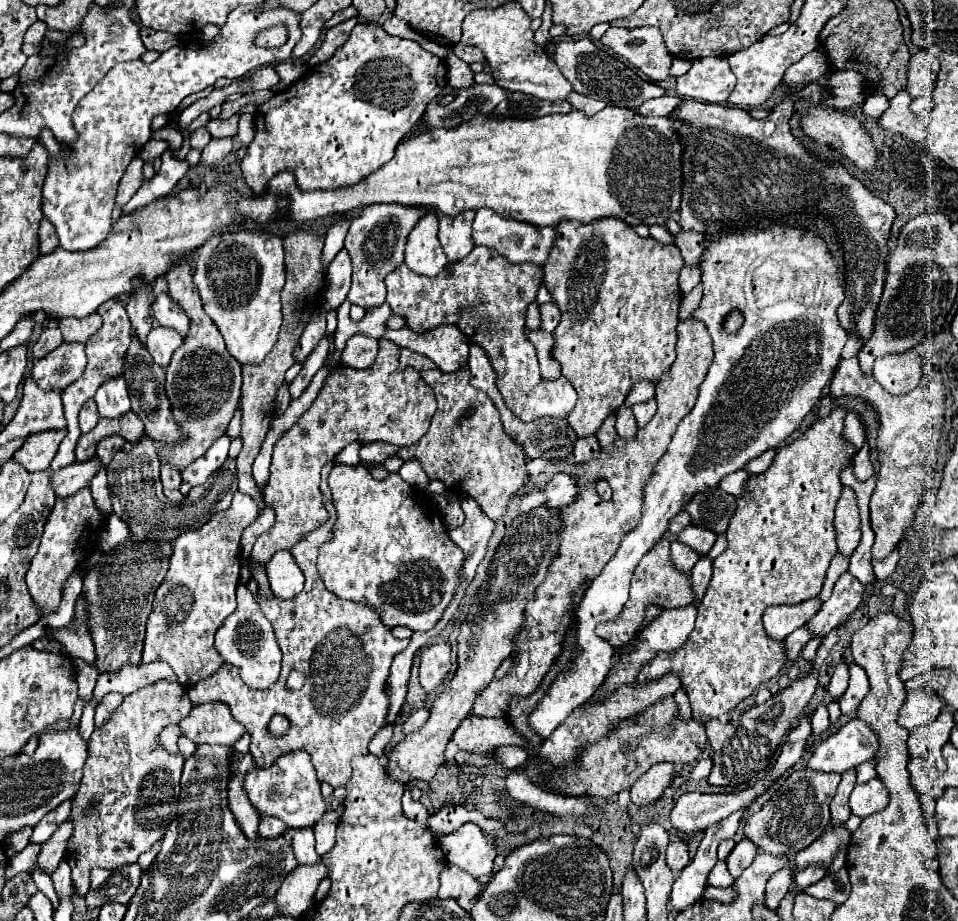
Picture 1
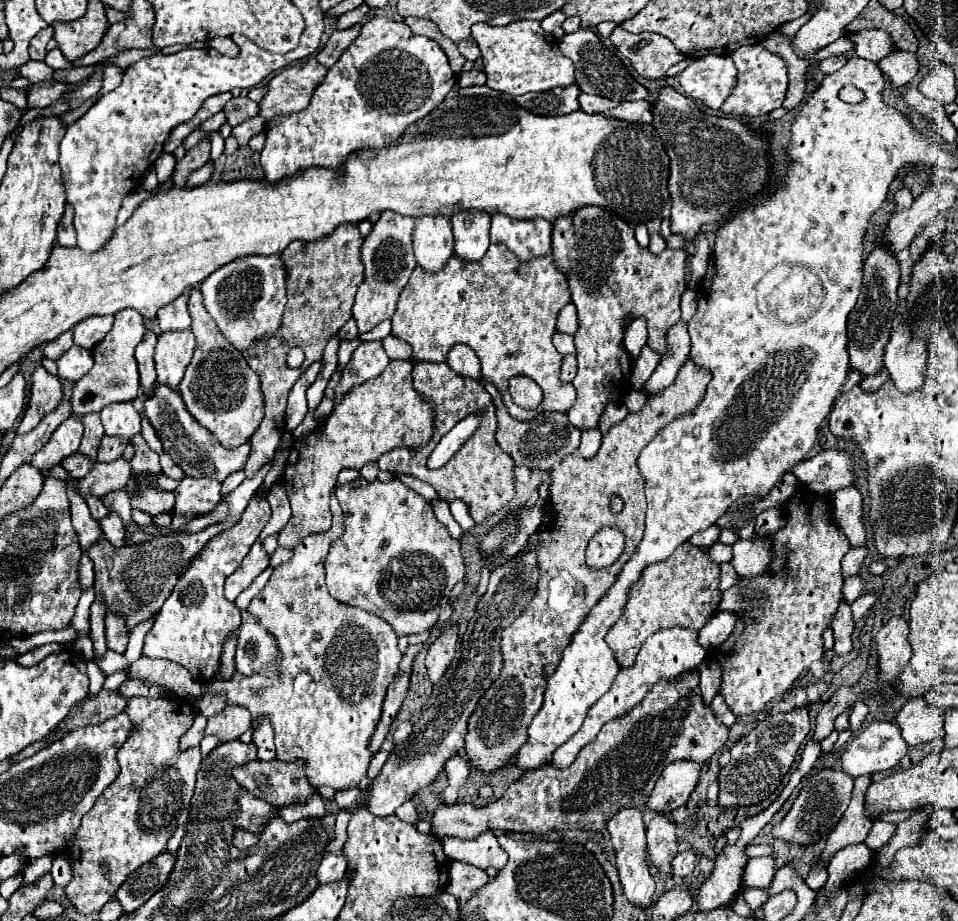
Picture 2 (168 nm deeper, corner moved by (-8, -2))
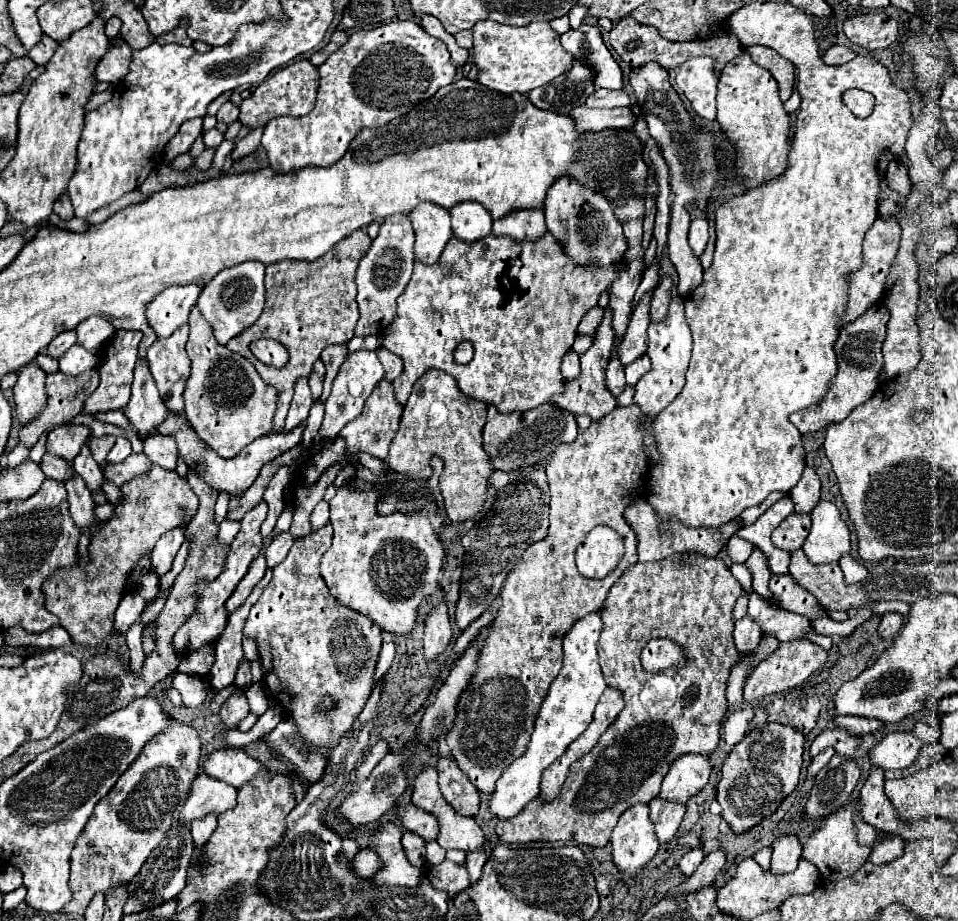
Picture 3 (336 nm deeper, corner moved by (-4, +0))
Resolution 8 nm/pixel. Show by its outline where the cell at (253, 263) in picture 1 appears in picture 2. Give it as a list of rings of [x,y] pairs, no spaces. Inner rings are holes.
[[[246,255],[238,257],[226,265],[222,265],[214,275],[208,275],[200,291],[204,295],[204,307],[220,327],[222,335],[238,349],[246,351],[250,345],[258,343],[266,335],[274,335],[282,325],[284,305],[286,305],[286,269],[282,265],[280,255]]]

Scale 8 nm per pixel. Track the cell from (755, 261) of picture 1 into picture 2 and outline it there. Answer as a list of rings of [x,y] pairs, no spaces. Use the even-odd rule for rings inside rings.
[[[850,57],[840,71],[826,75],[792,123],[792,141],[788,147],[792,167],[784,177],[784,187],[780,187],[772,199],[738,213],[718,231],[708,271],[696,289],[698,311],[688,323],[692,339],[690,355],[700,367],[712,371],[712,381],[708,383],[700,407],[674,419],[674,423],[668,423],[638,457],[638,469],[646,481],[648,501],[644,537],[616,575],[614,585],[592,607],[580,629],[574,633],[558,669],[548,679],[544,705],[532,719],[528,739],[518,751],[516,765],[522,771],[548,763],[550,755],[580,729],[588,709],[616,679],[620,665],[604,641],[604,635],[622,617],[630,589],[638,581],[642,569],[664,561],[696,531],[714,525],[740,495],[766,497],[770,487],[774,487],[794,463],[806,457],[816,441],[820,423],[832,411],[832,403],[848,373],[846,321],[862,285],[862,237],[868,219],[884,203],[898,169],[918,161],[920,155],[924,159],[928,153],[926,141],[918,139],[908,119],[882,103],[882,89],[882,71],[878,63],[868,59]],[[846,85],[864,91],[866,99],[856,105],[840,101],[838,91]]]

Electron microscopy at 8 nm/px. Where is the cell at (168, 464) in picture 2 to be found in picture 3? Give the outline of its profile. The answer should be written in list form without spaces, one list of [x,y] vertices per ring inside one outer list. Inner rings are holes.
[[[154,433],[152,437],[148,437],[144,441],[144,453],[148,455],[148,459],[152,463],[160,465],[162,469],[176,469],[178,447],[176,447],[174,437],[170,437],[170,435]]]

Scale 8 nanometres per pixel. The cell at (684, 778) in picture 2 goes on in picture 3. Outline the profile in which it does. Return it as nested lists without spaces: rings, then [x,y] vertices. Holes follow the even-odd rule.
[[[686,753],[670,765],[670,771],[666,773],[662,781],[660,795],[668,801],[686,803],[692,795],[696,795],[710,779],[710,759],[706,755],[698,753]]]

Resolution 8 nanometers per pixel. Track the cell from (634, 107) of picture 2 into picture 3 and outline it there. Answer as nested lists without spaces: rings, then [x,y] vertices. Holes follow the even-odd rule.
[[[586,105],[568,113],[578,133],[596,133],[604,129],[628,129],[634,125],[634,115],[628,107],[616,109],[590,109]]]

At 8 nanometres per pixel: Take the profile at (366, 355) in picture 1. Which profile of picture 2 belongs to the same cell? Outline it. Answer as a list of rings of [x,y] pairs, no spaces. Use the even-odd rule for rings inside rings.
[[[366,341],[360,343],[358,349],[352,353],[352,359],[348,361],[348,365],[342,371],[342,381],[336,389],[336,403],[338,399],[342,399],[342,395],[346,391],[350,391],[350,387],[364,383],[372,377],[376,377],[378,373],[382,373],[388,367],[388,355],[384,353],[382,341]]]

